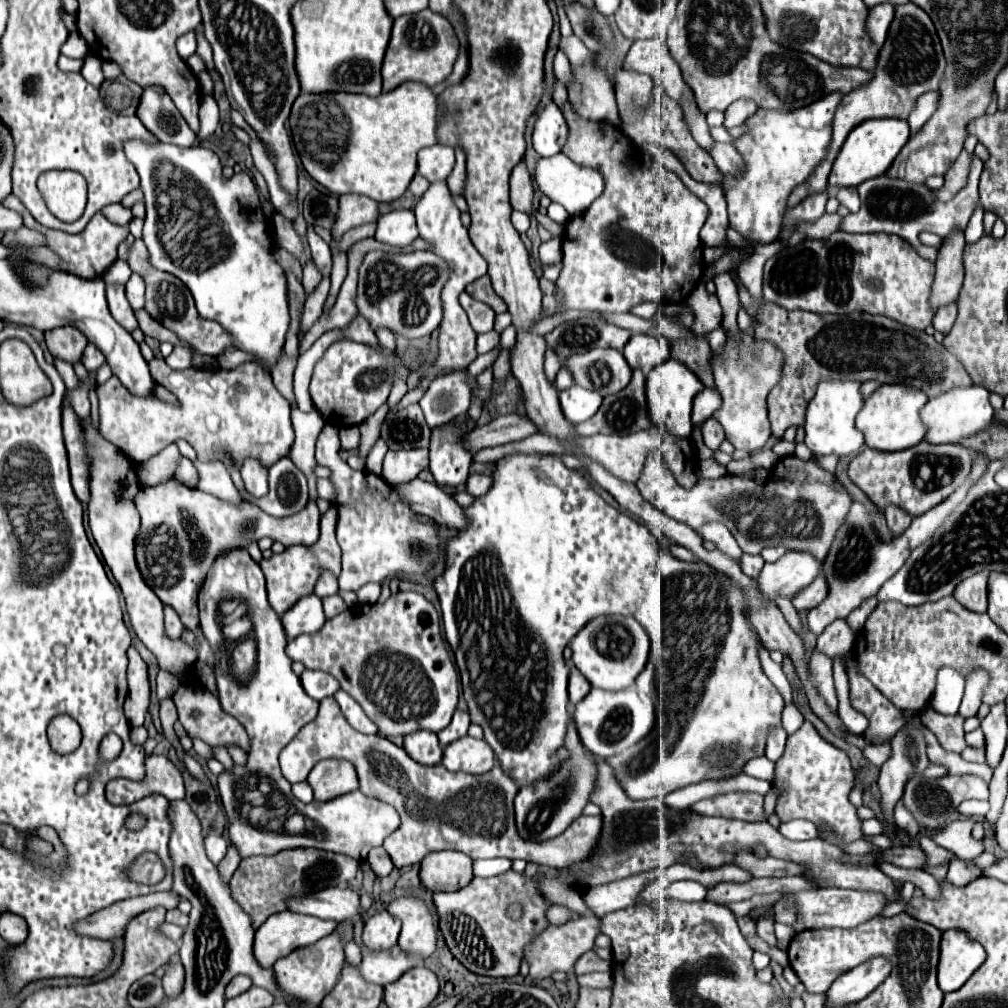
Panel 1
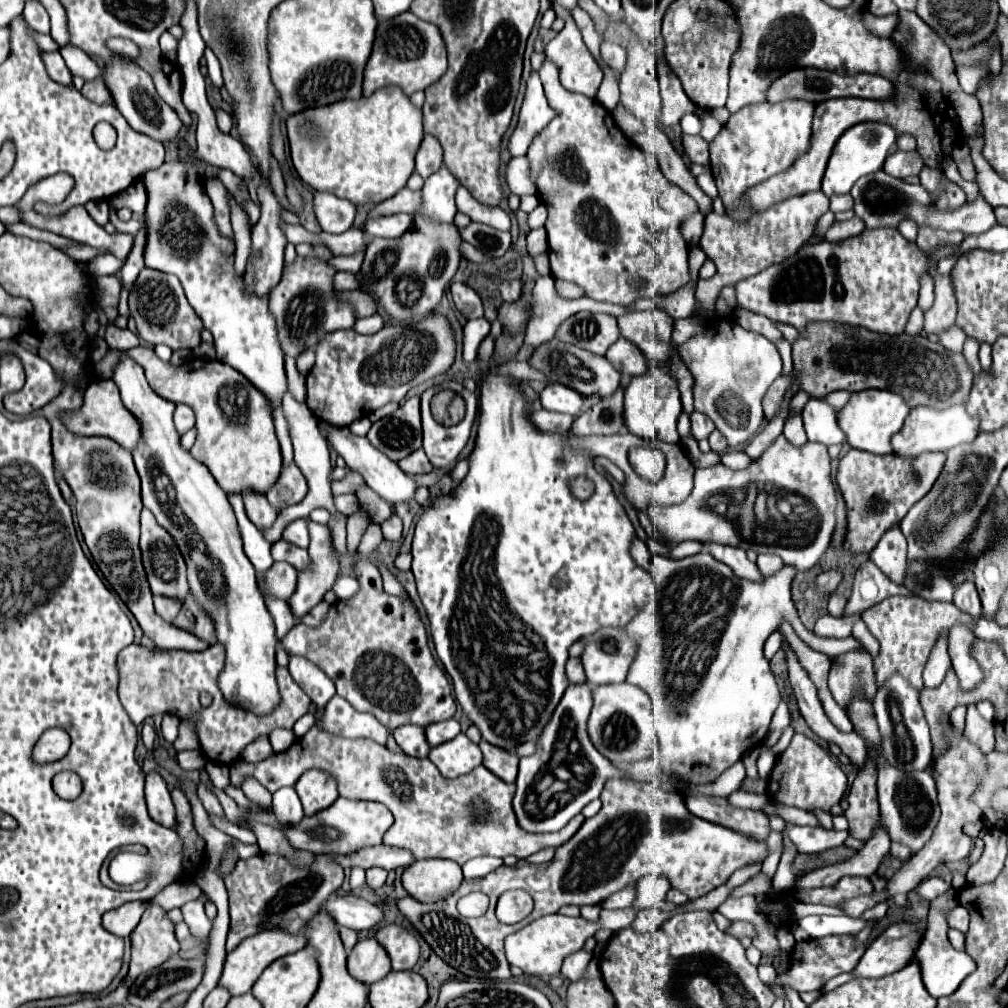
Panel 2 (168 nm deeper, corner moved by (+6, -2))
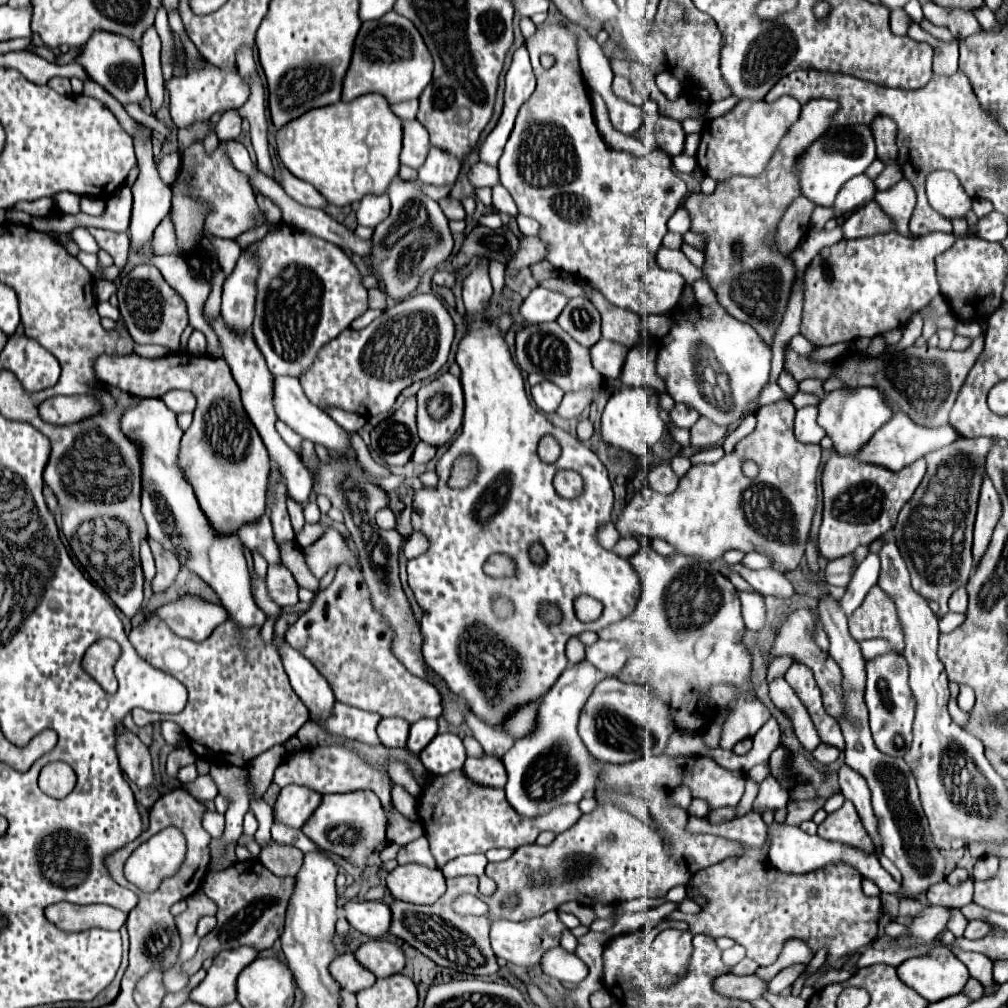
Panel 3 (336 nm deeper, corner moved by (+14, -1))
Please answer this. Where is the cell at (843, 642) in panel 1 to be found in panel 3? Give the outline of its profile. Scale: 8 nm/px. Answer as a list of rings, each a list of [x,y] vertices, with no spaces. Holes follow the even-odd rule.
[[[869,553],[861,565],[857,567],[851,583],[847,585],[847,593],[845,597],[841,599],[841,607],[843,611],[849,615],[853,609],[857,609],[865,595],[869,593],[869,589],[877,583],[877,577],[879,577],[879,569],[881,569],[881,561],[879,561],[879,555],[877,553]]]

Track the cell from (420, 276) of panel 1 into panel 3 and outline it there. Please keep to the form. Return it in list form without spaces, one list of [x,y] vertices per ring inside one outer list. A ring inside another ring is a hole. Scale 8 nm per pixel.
[[[395,177],[387,193],[391,197],[391,213],[385,221],[381,221],[375,227],[375,233],[371,239],[373,243],[371,259],[375,263],[375,275],[381,279],[385,293],[391,299],[401,301],[415,291],[427,267],[435,269],[439,263],[443,263],[451,255],[453,237],[449,231],[449,219],[441,211],[439,203],[429,199],[421,191],[419,179],[403,181],[401,177]]]

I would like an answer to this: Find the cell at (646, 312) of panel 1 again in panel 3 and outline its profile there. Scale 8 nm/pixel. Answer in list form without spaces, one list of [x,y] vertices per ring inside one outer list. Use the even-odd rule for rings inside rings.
[[[535,287],[521,305],[521,315],[527,323],[547,323],[555,321],[569,298],[561,293],[549,291],[545,287]]]

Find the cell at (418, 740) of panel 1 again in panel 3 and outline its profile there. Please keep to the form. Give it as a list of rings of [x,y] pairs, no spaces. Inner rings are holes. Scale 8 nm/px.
[[[385,717],[377,725],[379,741],[385,747],[405,747],[407,731],[409,731],[409,723],[405,723],[405,719],[401,717]]]

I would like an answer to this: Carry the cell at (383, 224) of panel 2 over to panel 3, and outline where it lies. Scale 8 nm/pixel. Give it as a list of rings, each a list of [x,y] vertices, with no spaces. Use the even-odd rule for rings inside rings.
[[[365,195],[359,201],[359,209],[357,209],[357,221],[359,225],[367,225],[367,227],[377,227],[377,223],[385,221],[389,217],[389,195]]]

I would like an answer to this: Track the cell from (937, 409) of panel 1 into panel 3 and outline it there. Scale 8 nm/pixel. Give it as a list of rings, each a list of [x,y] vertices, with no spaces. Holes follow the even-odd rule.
[[[895,413],[889,423],[885,423],[885,427],[881,427],[863,447],[861,451],[857,451],[855,459],[861,463],[879,463],[881,467],[889,469],[889,471],[899,471],[901,467],[925,457],[927,453],[945,447],[949,443],[953,443],[957,439],[957,431],[953,427],[939,427],[939,429],[927,429],[927,427],[917,427],[907,415]]]

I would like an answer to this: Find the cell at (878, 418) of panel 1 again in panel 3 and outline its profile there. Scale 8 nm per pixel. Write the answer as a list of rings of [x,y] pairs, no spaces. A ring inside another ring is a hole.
[[[857,387],[857,389],[837,389],[825,395],[823,401],[819,401],[819,417],[817,423],[827,431],[831,437],[835,451],[841,455],[853,455],[857,453],[871,437],[873,433],[883,427],[891,419],[891,409],[885,405],[881,393],[873,387]]]

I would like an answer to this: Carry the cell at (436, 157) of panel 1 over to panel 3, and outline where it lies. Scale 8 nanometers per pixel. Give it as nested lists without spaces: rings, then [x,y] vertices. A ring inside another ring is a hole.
[[[403,121],[403,149],[401,163],[413,169],[419,169],[427,159],[429,151],[429,135],[419,121]]]

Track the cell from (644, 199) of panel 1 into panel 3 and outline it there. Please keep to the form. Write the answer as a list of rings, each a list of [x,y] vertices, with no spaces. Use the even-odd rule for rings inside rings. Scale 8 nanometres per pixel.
[[[547,25],[547,27],[537,27],[537,31],[525,41],[527,45],[527,51],[531,55],[531,65],[533,65],[533,71],[535,71],[535,77],[537,77],[537,87],[533,91],[533,95],[521,105],[519,113],[517,113],[517,119],[515,119],[515,127],[507,139],[507,145],[505,145],[505,151],[501,155],[501,161],[499,161],[499,175],[501,175],[501,185],[511,193],[511,197],[515,199],[517,203],[517,209],[521,215],[527,215],[535,221],[541,223],[541,239],[547,241],[549,245],[549,255],[547,255],[547,261],[551,261],[555,267],[567,271],[567,273],[573,273],[577,275],[579,279],[585,279],[585,281],[591,281],[603,295],[609,303],[613,303],[615,307],[621,307],[621,309],[627,309],[627,311],[633,311],[641,317],[645,315],[663,315],[663,313],[669,313],[681,293],[683,293],[683,287],[685,287],[685,279],[681,275],[677,275],[675,271],[663,271],[657,263],[655,263],[655,253],[657,249],[661,247],[661,239],[665,237],[667,233],[667,221],[669,217],[677,211],[677,207],[681,205],[683,197],[687,195],[687,187],[685,183],[671,171],[671,155],[665,155],[665,151],[661,149],[655,149],[651,151],[647,157],[639,159],[639,157],[633,157],[629,153],[621,153],[621,151],[613,151],[605,145],[603,137],[599,135],[597,131],[597,125],[595,125],[595,119],[593,119],[593,107],[591,107],[591,97],[589,97],[589,87],[585,83],[585,79],[581,77],[581,69],[579,69],[579,47],[577,47],[577,35],[571,33],[567,27],[561,27],[561,25]],[[541,55],[553,55],[555,57],[555,63],[553,67],[545,69],[541,65]]]

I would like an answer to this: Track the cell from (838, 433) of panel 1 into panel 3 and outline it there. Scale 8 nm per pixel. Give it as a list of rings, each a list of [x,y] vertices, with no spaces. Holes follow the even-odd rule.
[[[809,405],[795,415],[795,439],[801,443],[819,443],[825,437],[825,429],[817,425],[817,407]]]

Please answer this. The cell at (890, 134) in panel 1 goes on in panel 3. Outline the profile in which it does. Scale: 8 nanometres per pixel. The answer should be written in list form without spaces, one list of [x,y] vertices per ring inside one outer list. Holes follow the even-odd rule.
[[[837,125],[825,131],[815,143],[811,143],[801,159],[797,159],[795,171],[799,177],[801,195],[821,207],[831,207],[839,189],[845,181],[855,175],[865,173],[865,169],[877,159],[875,155],[875,139],[869,127],[865,125]]]

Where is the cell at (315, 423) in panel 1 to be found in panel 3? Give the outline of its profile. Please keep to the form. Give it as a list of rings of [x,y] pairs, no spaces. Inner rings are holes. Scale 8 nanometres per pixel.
[[[327,529],[325,535],[313,543],[311,547],[303,549],[309,569],[315,577],[323,577],[331,567],[341,567],[347,563],[353,569],[359,569],[359,561],[355,551],[349,547],[347,539],[337,529]]]

